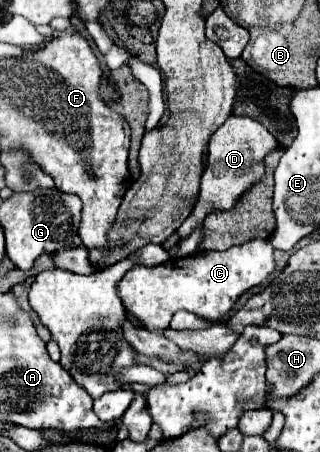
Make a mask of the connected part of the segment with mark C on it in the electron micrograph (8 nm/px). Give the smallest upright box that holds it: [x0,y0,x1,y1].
[118,240,274,334]

